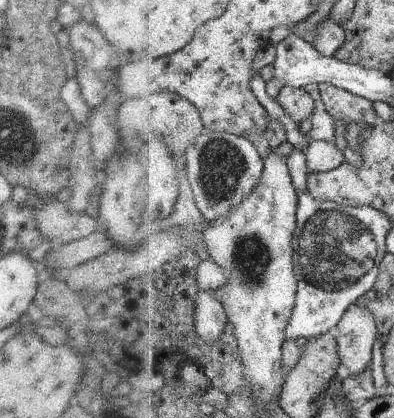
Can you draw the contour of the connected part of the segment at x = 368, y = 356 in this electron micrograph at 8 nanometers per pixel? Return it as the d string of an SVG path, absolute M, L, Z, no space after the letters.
M354 304L340 322L336 334L346 374L358 376L370 370L374 360L374 343L378 338L378 324L372 310Z

